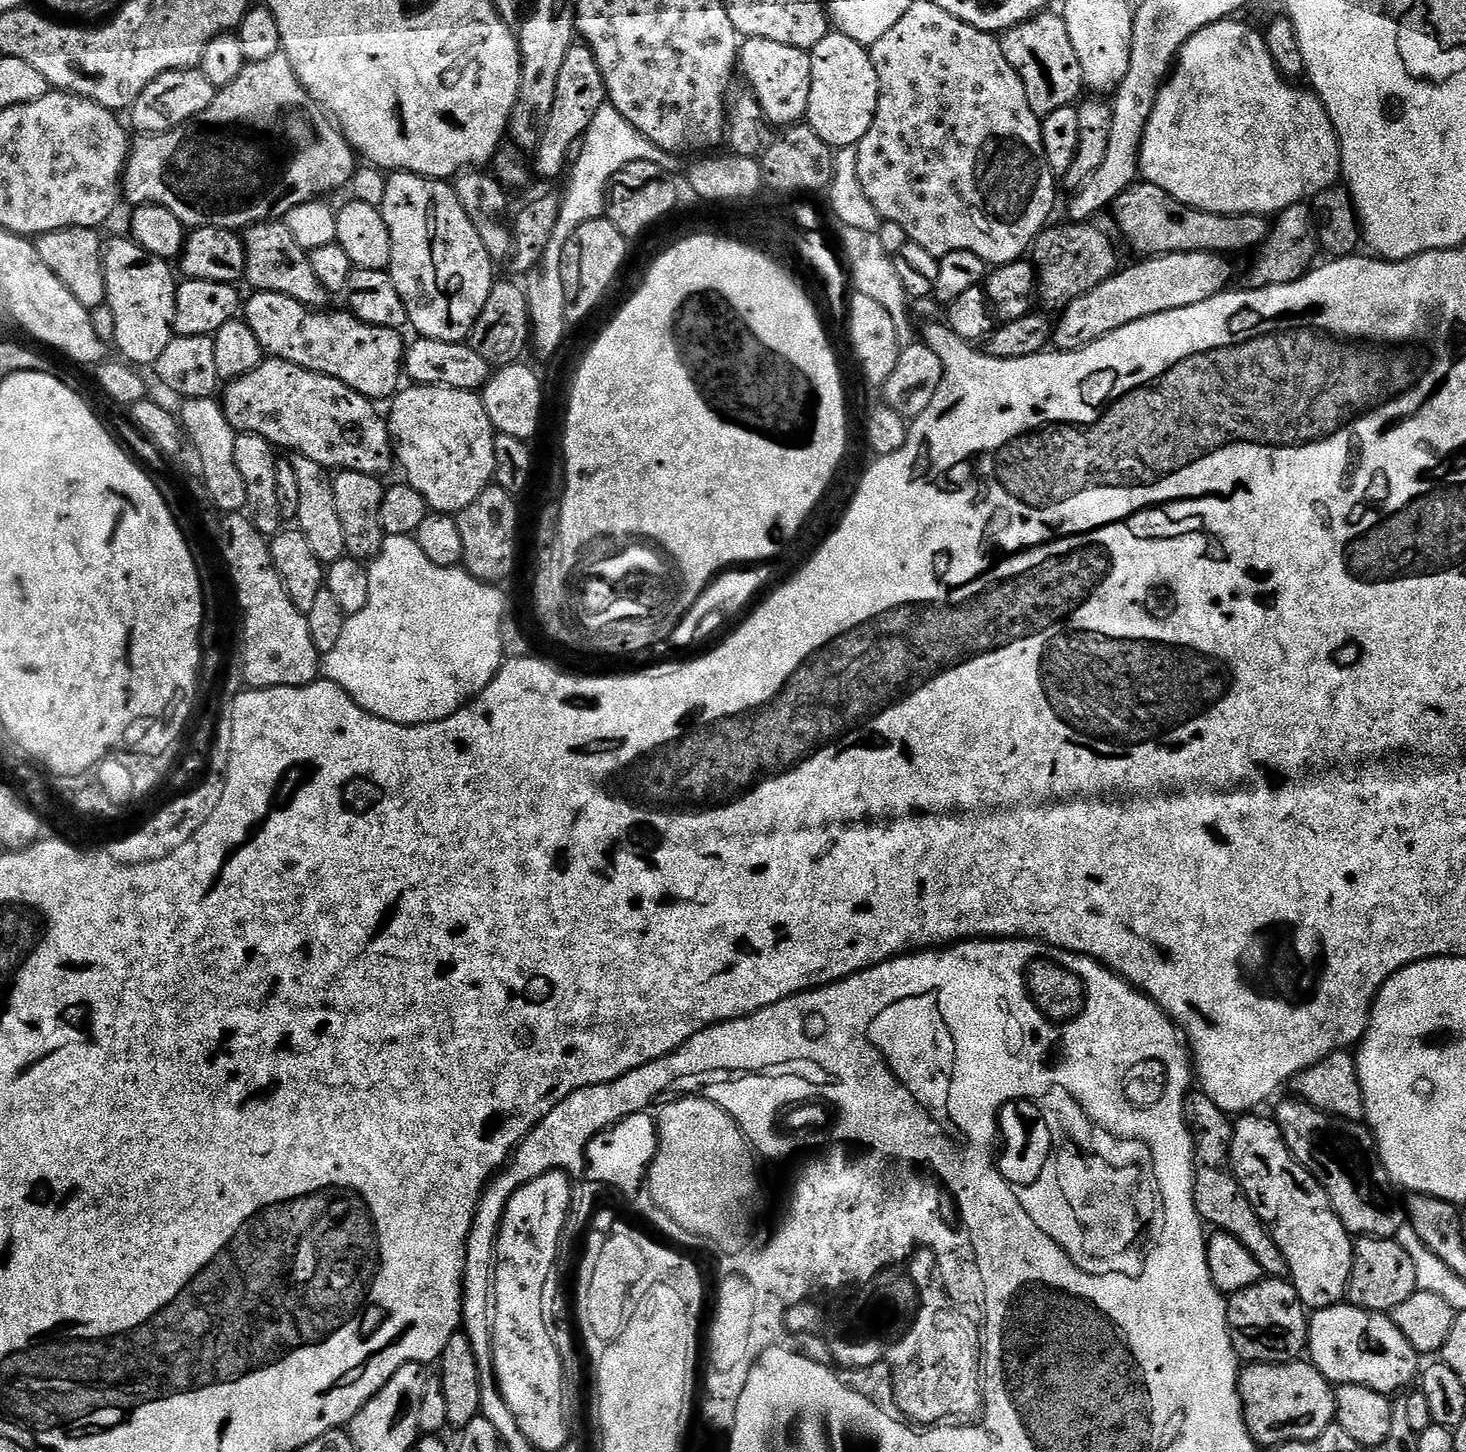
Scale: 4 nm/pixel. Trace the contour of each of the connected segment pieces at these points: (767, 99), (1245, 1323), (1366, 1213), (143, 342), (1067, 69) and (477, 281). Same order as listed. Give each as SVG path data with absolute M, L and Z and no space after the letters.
M747 37L740 46L739 71L748 79L751 95L760 103L769 125L796 126L808 115L812 57L803 48L770 42L770 38Z
M1261 1278L1254 1286L1231 1293L1228 1300L1228 1332L1237 1357L1248 1364L1291 1364L1301 1359L1308 1346L1309 1313L1298 1298L1295 1286L1284 1278Z
M1300 1098L1282 1101L1274 1119L1294 1159L1326 1190L1333 1210L1353 1237L1373 1240L1399 1237L1406 1224L1406 1208L1396 1197L1397 1189L1381 1166L1376 1140L1367 1127L1320 1112Z
M108 240L104 249L104 277L106 278L106 306L114 314L114 348L121 352L123 359L133 366L155 365L158 358L170 346L176 326L177 273L173 265L159 260L144 251L135 240Z
M1045 10L1008 29L999 37L999 42L1002 54L1006 54L1006 62L1010 62L1014 74L1022 78L1022 86L1026 86L1026 102L1030 102L1030 110L1034 110L1036 116L1043 118L1056 110L1071 108L1081 99L1080 91L1086 88L1084 75L1063 15L1056 13L1055 16L1052 10Z
M393 171L388 176L386 198L379 209L390 230L390 275L406 306L410 328L425 340L465 343L492 298L494 261L490 254L486 254L486 246L482 246L482 238L478 238L478 230L474 230L474 222L466 218L466 210L462 210L462 202L456 196L455 187L443 180L432 180L413 172Z

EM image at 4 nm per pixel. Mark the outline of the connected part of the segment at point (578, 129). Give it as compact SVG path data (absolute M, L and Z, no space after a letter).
M574 42L566 54L566 62L562 62L562 74L558 76L558 94L554 94L554 108L550 110L550 118L536 151L541 164L560 165L570 148L581 143L581 135L588 131L590 122L594 122L594 114L598 114L605 102L604 75L602 70L598 70L594 54L587 44Z

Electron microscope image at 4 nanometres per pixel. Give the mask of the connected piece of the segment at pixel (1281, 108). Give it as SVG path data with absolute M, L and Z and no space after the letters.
M1229 18L1222 22L1214 22L1198 34L1194 34L1180 47L1180 54L1174 61L1174 67L1161 87L1156 105L1153 108L1152 118L1148 123L1144 146L1142 149L1142 163L1140 176L1147 183L1166 190L1188 208L1197 208L1199 212L1213 212L1219 216L1263 216L1275 217L1286 211L1290 206L1311 201L1322 192L1327 192L1341 179L1342 165L1340 162L1340 139L1330 122L1330 114L1326 114L1326 106L1316 96L1316 93L1307 87L1295 88L1295 83L1289 82L1271 57L1265 37L1248 24L1243 24L1240 18Z

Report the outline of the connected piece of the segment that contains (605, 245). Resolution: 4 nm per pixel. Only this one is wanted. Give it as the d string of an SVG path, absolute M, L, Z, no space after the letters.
M607 219L587 220L582 222L563 241L560 252L562 262L562 282L566 290L566 318L569 325L576 326L600 304L600 299L608 292L608 287L616 280L624 259L628 256L629 241Z

